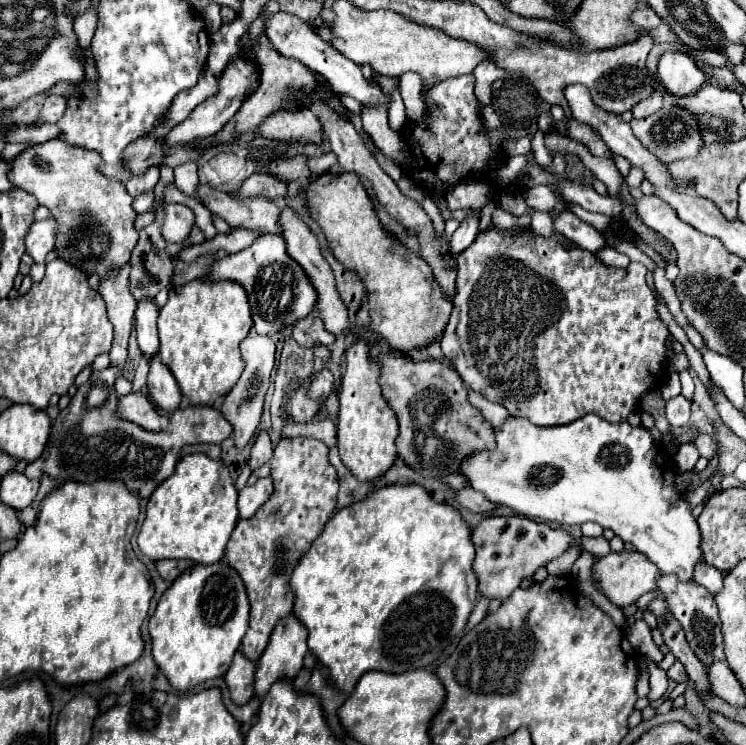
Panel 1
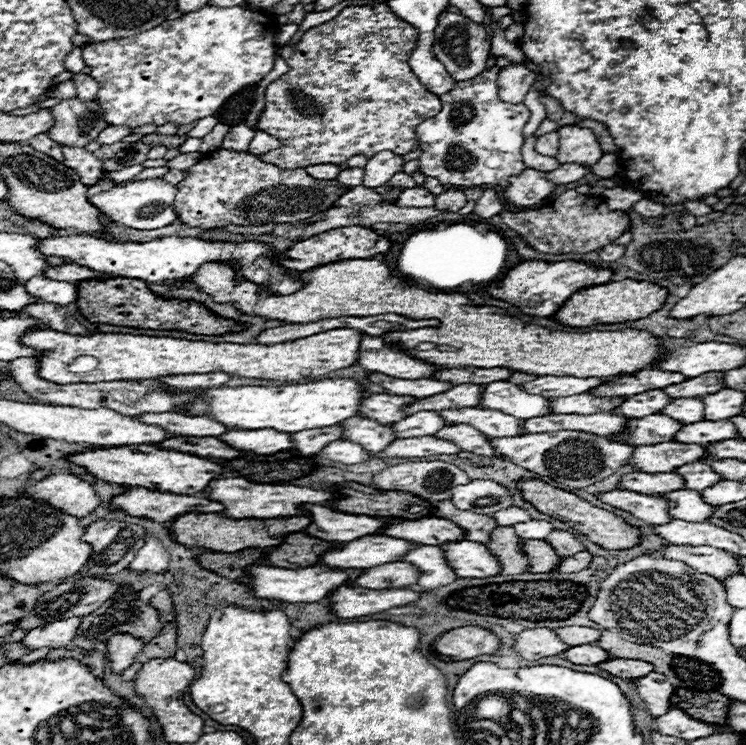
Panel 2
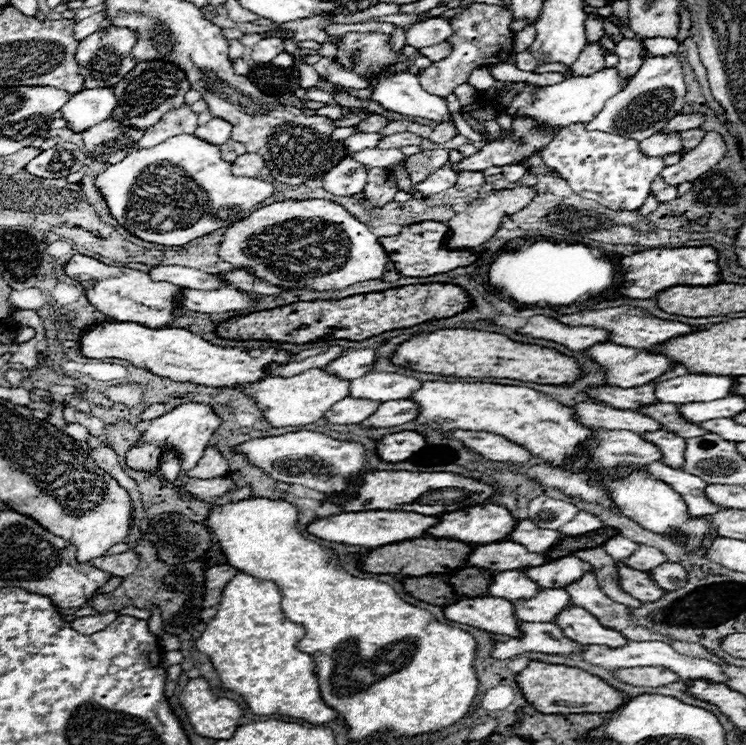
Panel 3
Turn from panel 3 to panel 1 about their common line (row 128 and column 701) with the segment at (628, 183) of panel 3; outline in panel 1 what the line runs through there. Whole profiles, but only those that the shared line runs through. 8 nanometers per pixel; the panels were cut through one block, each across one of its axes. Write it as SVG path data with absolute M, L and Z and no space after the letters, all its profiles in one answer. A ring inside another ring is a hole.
M702 560L694 568L694 582L704 586L710 594L716 594L716 592L720 592L720 586L722 586L722 574L720 574L720 570L712 568L710 564L706 564Z

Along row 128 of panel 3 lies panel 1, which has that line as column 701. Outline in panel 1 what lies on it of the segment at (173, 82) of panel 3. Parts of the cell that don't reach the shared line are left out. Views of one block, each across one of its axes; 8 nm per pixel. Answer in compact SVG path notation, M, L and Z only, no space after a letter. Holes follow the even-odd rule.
M664 106L662 110L640 120L632 118L632 130L634 130L634 136L644 144L644 148L648 148L648 152L652 152L664 164L696 156L702 148L702 138L700 138L696 116L692 116L690 112L678 106Z

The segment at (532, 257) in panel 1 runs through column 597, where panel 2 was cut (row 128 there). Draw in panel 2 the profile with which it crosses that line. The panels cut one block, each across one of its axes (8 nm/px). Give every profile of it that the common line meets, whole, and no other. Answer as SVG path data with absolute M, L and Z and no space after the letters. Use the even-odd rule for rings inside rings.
M372 2L364 6L348 6L336 18L306 30L296 44L282 46L278 56L288 62L290 70L266 88L264 112L256 122L258 130L280 138L280 146L260 158L292 170L314 164L342 164L352 156L372 158L382 150L400 156L418 150L420 142L416 138L416 126L440 112L440 100L420 84L408 66L416 34L416 28L396 16L388 2Z

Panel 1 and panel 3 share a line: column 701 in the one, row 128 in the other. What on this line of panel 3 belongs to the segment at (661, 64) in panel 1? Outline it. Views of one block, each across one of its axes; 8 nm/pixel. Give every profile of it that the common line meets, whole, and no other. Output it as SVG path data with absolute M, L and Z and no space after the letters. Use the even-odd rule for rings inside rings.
M94 88L80 90L74 94L62 108L62 120L66 120L68 128L74 132L84 132L98 122L106 120L116 108L116 98L112 88Z

